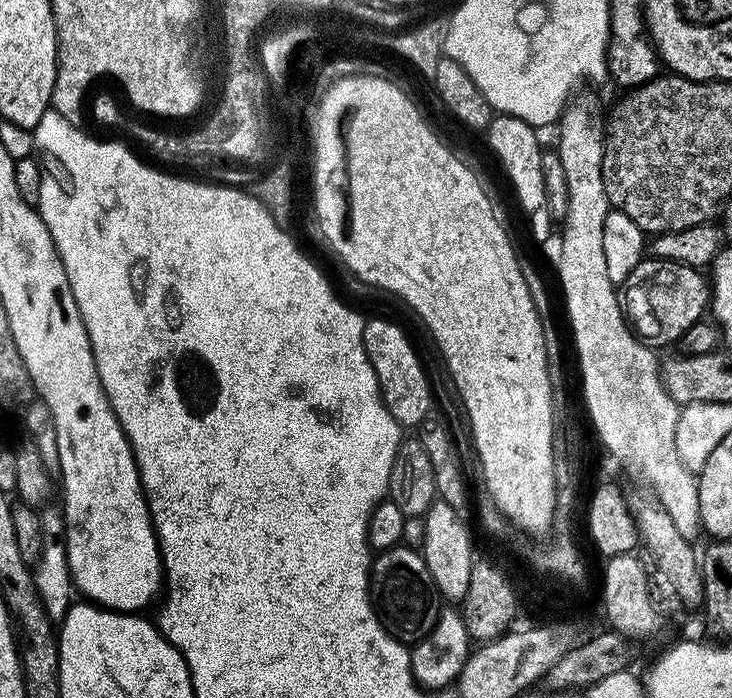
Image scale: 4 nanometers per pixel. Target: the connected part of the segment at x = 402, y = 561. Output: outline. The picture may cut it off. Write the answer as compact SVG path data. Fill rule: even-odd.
M407 546L387 548L371 561L368 593L372 601L378 601L375 605L376 617L384 623L384 629L405 646L417 644L426 638L442 611L441 597L434 586L434 578L430 578L430 570L423 555Z

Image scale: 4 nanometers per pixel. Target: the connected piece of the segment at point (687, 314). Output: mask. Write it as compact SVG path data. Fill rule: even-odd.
M648 258L628 277L622 292L622 307L632 331L649 348L675 345L690 326L705 319L710 308L710 280L701 269L673 260Z

